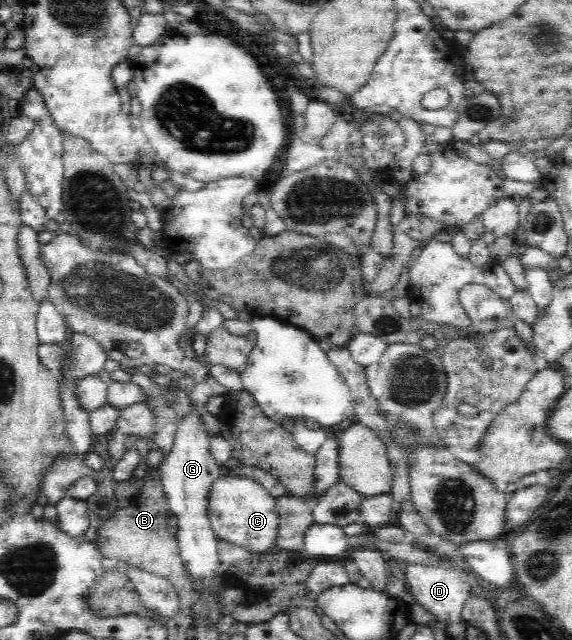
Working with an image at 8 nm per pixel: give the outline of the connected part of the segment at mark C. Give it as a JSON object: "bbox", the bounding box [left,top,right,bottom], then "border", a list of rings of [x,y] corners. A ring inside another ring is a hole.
{"bbox":[208,475,279,553],"border":[[[223,475],[215,480],[208,497],[208,516],[217,538],[240,545],[251,553],[275,550],[278,536],[279,514],[274,498],[253,478]]]}

